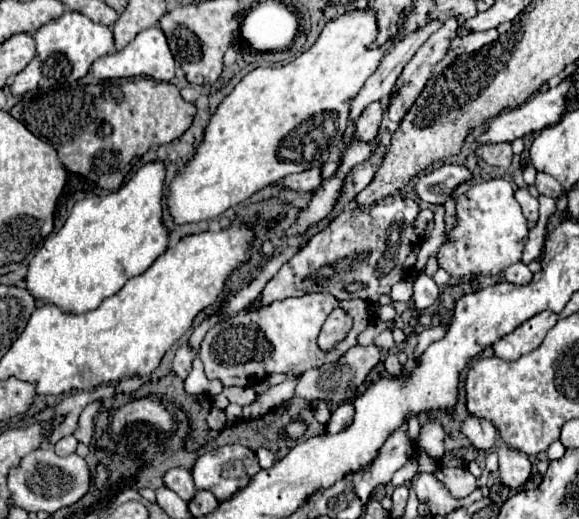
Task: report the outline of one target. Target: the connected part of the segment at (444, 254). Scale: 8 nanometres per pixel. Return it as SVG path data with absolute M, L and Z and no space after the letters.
M503 178L475 186L471 186L469 192L457 200L457 226L437 254L439 266L445 268L453 278L465 278L473 274L497 276L507 266L521 260L523 244L527 242L527 220L513 198L513 186Z

